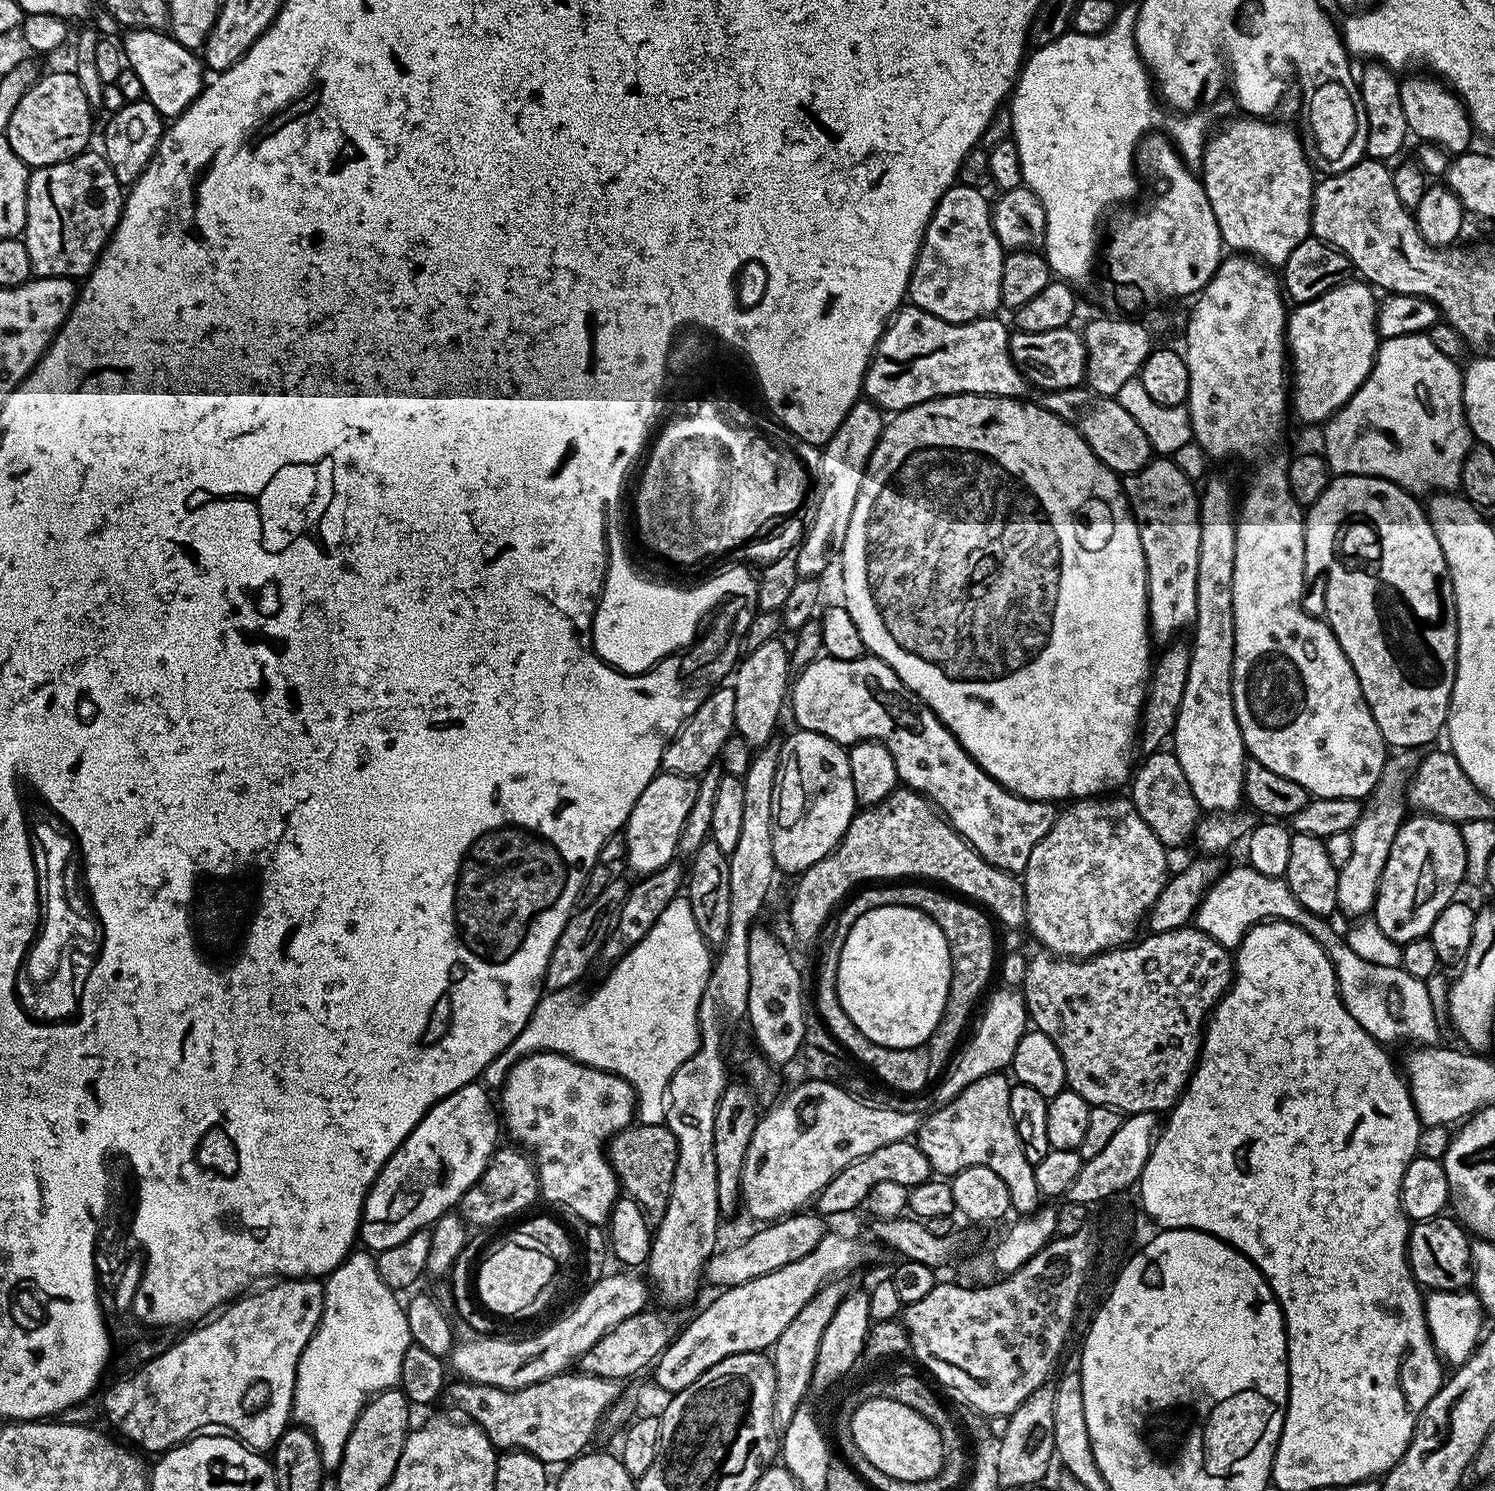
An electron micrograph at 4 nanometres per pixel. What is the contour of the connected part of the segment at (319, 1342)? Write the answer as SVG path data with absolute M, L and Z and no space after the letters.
M353 1251L348 1259L340 1263L340 1267L330 1273L323 1285L324 1313L320 1325L300 1355L291 1419L299 1427L314 1434L314 1442L318 1442L325 1469L335 1470L342 1462L346 1438L350 1438L350 1430L354 1430L354 1422L358 1422L358 1412L363 1410L366 1398L375 1396L385 1388L397 1387L398 1373L402 1370L402 1354L413 1342L406 1323L405 1309L396 1308L397 1293L389 1291L386 1282L379 1276L371 1251Z

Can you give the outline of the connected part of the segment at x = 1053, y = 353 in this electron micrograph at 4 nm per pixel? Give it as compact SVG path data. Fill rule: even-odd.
M1069 326L1041 332L1013 331L1008 337L1008 353L1033 389L1056 392L1059 388L1078 388L1085 383L1086 346L1083 335Z

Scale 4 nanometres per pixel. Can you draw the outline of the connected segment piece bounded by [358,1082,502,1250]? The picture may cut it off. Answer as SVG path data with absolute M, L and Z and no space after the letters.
M473 1082L454 1090L442 1098L414 1126L414 1130L398 1146L396 1153L382 1166L378 1178L372 1184L364 1203L364 1213L360 1216L358 1240L365 1249L383 1250L406 1242L415 1232L427 1229L436 1223L438 1217L451 1213L460 1203L460 1199L478 1182L481 1174L488 1169L492 1154L498 1147L502 1124L498 1119L498 1108L488 1097L489 1089L483 1083Z

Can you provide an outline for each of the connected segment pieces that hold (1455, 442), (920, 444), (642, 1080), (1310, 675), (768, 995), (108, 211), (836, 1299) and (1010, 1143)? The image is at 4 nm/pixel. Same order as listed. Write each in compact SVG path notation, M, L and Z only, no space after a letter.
M1427 334L1384 340L1360 389L1323 425L1322 455L1329 469L1336 476L1377 476L1413 494L1459 489L1462 462L1466 462L1474 437L1464 417L1464 378L1456 363Z
M941 396L941 397L940 397L940 399L938 399L938 400L927 400L927 402L925 402L925 403L924 403L924 404L919 404L919 405L918 405L918 406L914 406L914 407L913 407L913 408L907 408L907 409L906 409L906 410L905 410L905 411L904 411L904 412L898 412L898 413L895 413L895 415L893 415L893 416L892 416L892 417L891 417L891 419L889 419L889 420L888 420L888 421L887 421L887 423L885 423L885 426L884 426L884 433L882 433L882 435L880 435L880 440L879 440L879 442L878 442L878 443L877 443L877 444L876 444L876 445L875 445L875 446L874 446L874 450L873 450L873 451L872 451L872 453L871 453L871 454L870 454L870 458L869 458L869 459L868 459L868 465L867 465L867 466L866 466L866 470L865 470L865 471L864 471L864 477L863 477L863 478L862 478L862 486L858 486L858 498L854 498L854 514L850 514L850 526L846 526L846 542L845 542L845 543L844 543L844 545L843 545L843 546L842 546L842 550L841 550L841 551L840 551L840 555L839 555L839 557L838 557L838 568L839 568L839 564L840 564L840 580L841 580L841 582L842 582L842 583L844 583L844 597L842 597L842 603L843 603L843 606L844 606L844 608L845 608L845 610L846 610L846 611L848 611L848 613L849 613L849 614L850 614L850 618L854 618L854 626L858 626L858 634L862 634L862 642L863 642L863 643L864 643L864 647L865 647L865 649L867 649L867 651L868 651L868 652L869 652L869 653L871 653L871 655L873 655L873 656L875 656L875 657L876 657L876 659L878 659L878 660L880 660L880 661L881 661L881 662L883 662L883 664L889 664L889 665L890 665L890 667L891 667L891 668L892 668L892 669L893 669L893 670L894 670L894 674L898 674L898 678L899 678L899 679L900 679L900 681L901 681L901 682L902 682L902 683L903 683L903 684L905 684L905 685L906 685L906 687L907 687L907 688L908 688L908 689L910 689L910 690L911 690L911 692L913 692L913 693L914 693L914 694L915 694L915 696L917 696L917 697L918 697L918 698L919 698L919 699L920 699L920 700L921 700L921 702L923 702L923 703L924 703L924 704L925 704L925 706L926 706L926 707L928 707L928 709L929 709L929 710L931 710L931 712L932 712L932 713L934 713L934 715L935 715L935 716L936 716L936 717L937 717L937 718L939 718L939 719L940 719L940 721L941 721L941 722L943 722L943 723L944 723L944 725L946 725L946 727L948 727L948 729L950 729L950 731L952 731L952 733L953 733L953 734L955 734L955 736L956 736L956 737L957 737L957 738L958 738L958 742L959 742L959 743L960 743L960 745L962 745L962 746L963 746L963 748L964 748L964 749L966 749L966 751L968 751L968 757L969 757L969 758L971 758L971 759L972 759L972 760L973 760L973 761L974 761L974 762L978 762L978 766L982 766L982 770L986 770L986 774L990 774L990 778L994 778L994 779L995 779L995 780L997 780L997 782L999 782L999 784L1000 784L1000 785L1002 785L1002 786L1003 786L1003 787L1004 787L1004 788L1009 788L1009 790L1010 790L1010 791L1011 791L1011 792L1014 792L1014 793L1016 793L1016 795L1017 795L1017 796L1024 796L1024 797L1026 797L1026 799L1027 799L1027 800L1046 800L1046 801L1049 801L1049 802L1061 802L1061 801L1060 801L1060 800L1064 800L1064 801L1063 801L1063 802L1072 802L1072 801L1077 801L1077 800L1083 800L1083 799L1085 799L1085 798L1096 798L1096 797L1099 797L1099 796L1100 796L1100 795L1101 795L1101 794L1108 794L1108 793L1111 793L1111 792L1112 792L1112 791L1113 791L1113 790L1120 790L1120 787L1122 787L1122 786L1123 786L1123 784L1124 784L1124 787L1125 787L1125 785L1127 785L1127 784L1128 784L1128 783L1129 783L1129 780L1130 780L1130 777L1131 777L1131 775L1132 775L1132 773L1133 773L1133 771L1134 771L1134 760L1133 760L1133 764L1132 764L1132 748L1133 748L1133 752L1134 752L1134 749L1135 749L1135 748L1136 748L1136 747L1137 747L1137 744L1138 744L1138 729L1139 729L1139 727L1140 727L1140 718L1141 718L1141 715L1142 715L1142 705L1143 705L1143 702L1144 702L1144 693L1145 693L1145 691L1146 691L1146 685L1147 685L1147 683L1148 683L1148 681L1149 681L1149 679L1150 679L1150 673L1151 673L1151 671L1152 671L1152 666L1153 666L1153 663L1154 663L1154 644L1153 644L1153 641L1152 641L1152 640L1151 640L1151 639L1150 639L1150 629L1149 629L1149 626L1148 626L1148 579L1147 579L1147 578L1146 578L1146 554L1142 554L1142 538L1138 538L1138 526L1137 526L1137 525L1136 525L1136 520L1135 520L1135 519L1134 519L1134 517L1133 517L1133 516L1132 516L1132 510L1131 510L1131 508L1129 508L1129 507L1128 507L1128 497L1127 497L1127 496L1125 496L1125 494L1124 494L1124 485L1123 485L1123 483L1122 483L1122 480L1121 480L1121 477L1120 477L1120 476L1119 476L1119 475L1117 475L1117 473L1115 473L1115 472L1113 472L1113 471L1112 471L1112 469L1110 469L1110 468L1108 468L1108 467L1107 467L1107 466L1106 466L1106 465L1105 465L1105 464L1104 464L1104 463L1103 463L1103 462L1102 462L1102 461L1100 461L1100 460L1099 460L1099 459L1098 459L1098 457L1097 457L1097 456L1096 456L1096 455L1094 455L1094 454L1093 454L1093 452L1092 452L1092 451L1091 451L1091 450L1090 450L1090 446L1089 446L1089 445L1088 445L1088 444L1087 444L1087 442L1085 442L1085 441L1084 441L1084 440L1083 440L1083 439L1082 439L1082 437L1080 437L1080 435L1079 435L1079 434L1077 434L1077 433L1076 433L1076 430L1075 430L1075 428L1073 428L1073 427L1072 427L1072 425L1070 425L1070 424L1067 424L1067 423L1066 423L1066 422L1062 422L1062 421L1061 421L1061 420L1059 420L1059 419L1058 419L1058 418L1057 418L1057 417L1056 417L1056 416L1055 416L1055 415L1054 415L1054 414L1050 414L1050 413L1049 413L1049 412L1047 412L1047 411L1046 411L1046 410L1045 410L1045 409L1044 409L1044 408L1042 408L1042 407L1039 407L1039 406L1037 406L1037 405L1036 405L1036 404L1035 404L1035 403L1032 403L1032 404L1033 404L1033 405L1032 405L1032 404L1024 404L1024 403L1028 403L1028 402L1021 402L1021 401L1020 401L1020 400L1019 400L1019 399L1016 399L1016 398L1005 398L1005 397L1003 397L1003 396Z
M681 894L658 914L658 922L650 926L646 938L635 944L627 954L607 969L608 977L585 1000L576 1001L575 991L548 992L541 995L526 1026L510 1042L510 1046L486 1066L482 1077L488 1086L503 1085L508 1070L516 1061L532 1052L551 1050L585 1064L601 1068L622 1077L636 1092L638 1120L641 1124L664 1124L668 1109L670 1078L686 1058L700 1049L700 1019L698 1006L706 990L708 975L712 973L713 953L704 941L694 922L694 910L690 910L687 895Z
M1268 456L1256 464L1252 472L1252 481L1244 492L1244 500L1239 501L1236 518L1236 537L1234 538L1234 666L1232 667L1232 697L1234 710L1238 718L1238 726L1242 730L1244 747L1251 759L1257 760L1266 770L1274 770L1282 778L1290 778L1290 782L1298 782L1313 797L1322 798L1354 798L1363 801L1371 797L1384 773L1386 745L1378 730L1378 722L1374 722L1374 714L1370 714L1370 706L1366 706L1366 698L1362 694L1362 686L1354 674L1354 666L1346 658L1342 646L1338 646L1338 638L1333 634L1327 619L1311 616L1300 603L1304 600L1304 517L1305 509L1290 494L1288 485L1288 460L1280 456Z
M768 928L750 930L750 994L746 1024L752 1027L755 1047L773 1066L788 1064L801 1055L804 1037L804 984L788 948Z
M78 155L73 156L71 160L48 164L45 168L31 169L28 178L28 197L26 198L26 226L22 239L30 254L33 273L37 277L83 278L87 276L95 266L100 253L112 239L112 232L120 221L125 193L121 191L122 185L116 180L114 170L103 158L84 159L83 155Z
M829 1282L824 1285L820 1291L814 1294L814 1298L810 1298L810 1302L806 1306L802 1306L802 1310L798 1310L798 1314L794 1314L794 1322L790 1322L790 1326L786 1326L786 1330L782 1330L782 1334L776 1343L770 1349L770 1359L774 1370L776 1371L776 1393L774 1394L774 1418L777 1425L783 1426L790 1422L790 1418L794 1418L794 1414L805 1403L804 1395L809 1395L812 1386L812 1375L814 1374L814 1362L818 1358L818 1342L822 1342L822 1330L826 1330L830 1318L834 1318L834 1312L838 1310L838 1306L844 1300L846 1288L840 1285L840 1282Z
M1004 1072L986 1074L986 1078L978 1078L978 1082L970 1082L954 1097L953 1100L933 1107L921 1119L914 1143L926 1154L926 1162L930 1162L933 1173L940 1178L957 1176L970 1166L986 1166L1006 1182L1006 1190L1010 1190L1011 1211L1021 1217L1030 1216L1041 1207L1042 1197L1036 1181L1034 1165L1028 1161L1022 1150L1022 1142L1018 1142L1018 1130L1014 1130L1014 1118L1010 1118L1010 1090L1012 1084Z

